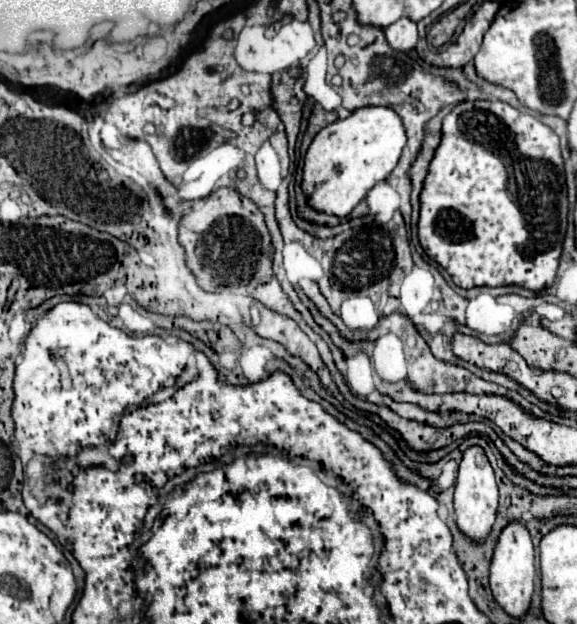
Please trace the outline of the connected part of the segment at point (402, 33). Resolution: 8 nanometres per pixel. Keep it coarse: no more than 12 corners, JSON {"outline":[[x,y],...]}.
{"outline":[[402,16],[386,30],[394,50],[412,50],[418,42],[416,22]]}

